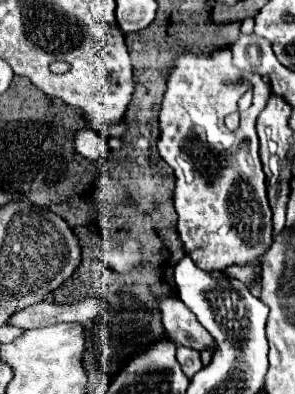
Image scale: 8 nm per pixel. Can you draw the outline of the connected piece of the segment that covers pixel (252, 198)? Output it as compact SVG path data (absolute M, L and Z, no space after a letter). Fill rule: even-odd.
M222 46L214 52L208 54L194 54L194 52L182 52L178 54L168 68L168 78L166 78L166 92L164 92L164 100L160 106L160 116L158 116L158 124L160 124L160 138L158 138L158 154L162 156L162 160L174 170L176 176L176 188L174 188L174 208L178 212L178 236L184 244L186 254L194 260L194 264L204 270L204 272L222 272L224 268L232 266L232 264L246 264L246 262L254 262L258 258L262 258L270 244L272 244L272 210L268 206L268 198L266 198L266 180L264 180L264 172L262 172L262 162L258 156L258 136L256 136L256 118L258 114L264 110L268 98L270 98L270 84L262 80L260 74L254 72L244 72L244 70L236 70L236 66L232 64L232 52L230 46ZM252 92L252 106L248 110L240 110L238 108L238 100L246 94ZM232 112L240 114L240 128L238 130L228 130L224 126L224 118Z

